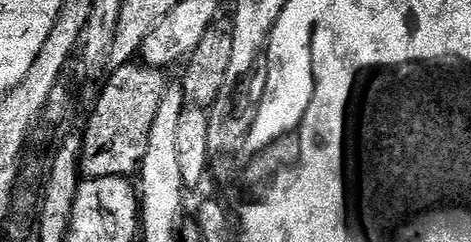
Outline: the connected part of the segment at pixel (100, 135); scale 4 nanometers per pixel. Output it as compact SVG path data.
M145 64L138 66L122 66L106 82L106 87L98 94L98 103L86 122L86 131L81 131L82 155L78 169L83 179L96 177L126 178L130 174L137 175L145 160L146 149L152 141L150 128L154 122L154 116L158 112L158 104L162 90L166 84L166 78L161 69Z

